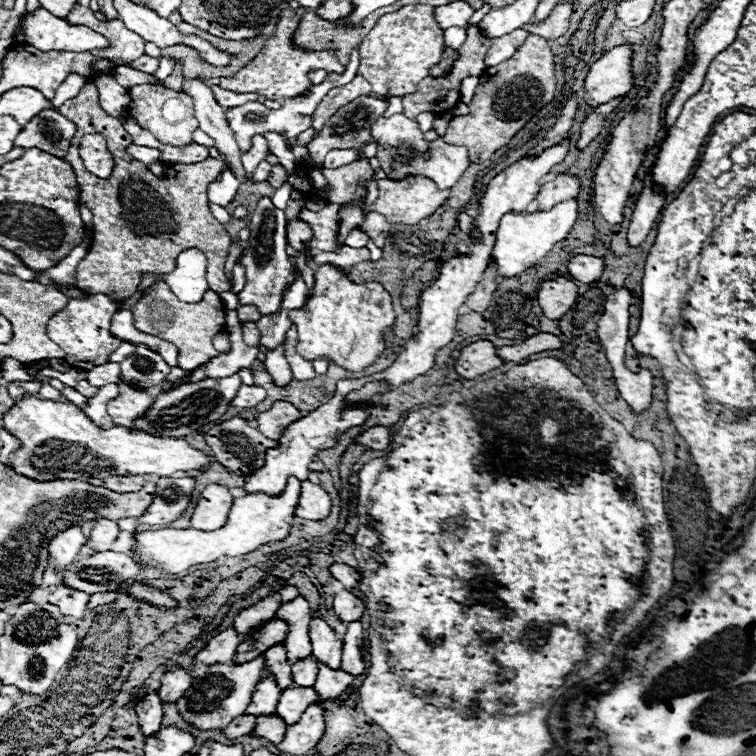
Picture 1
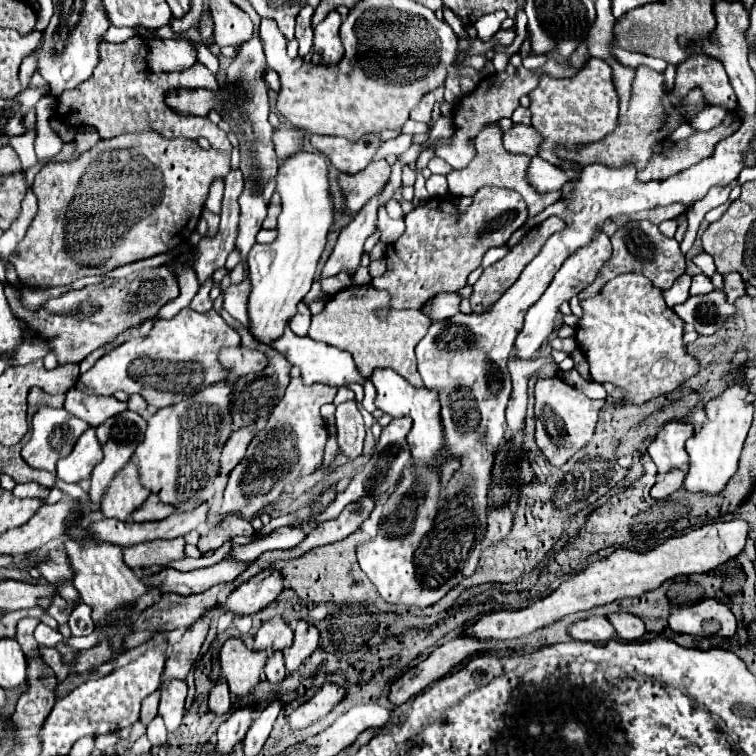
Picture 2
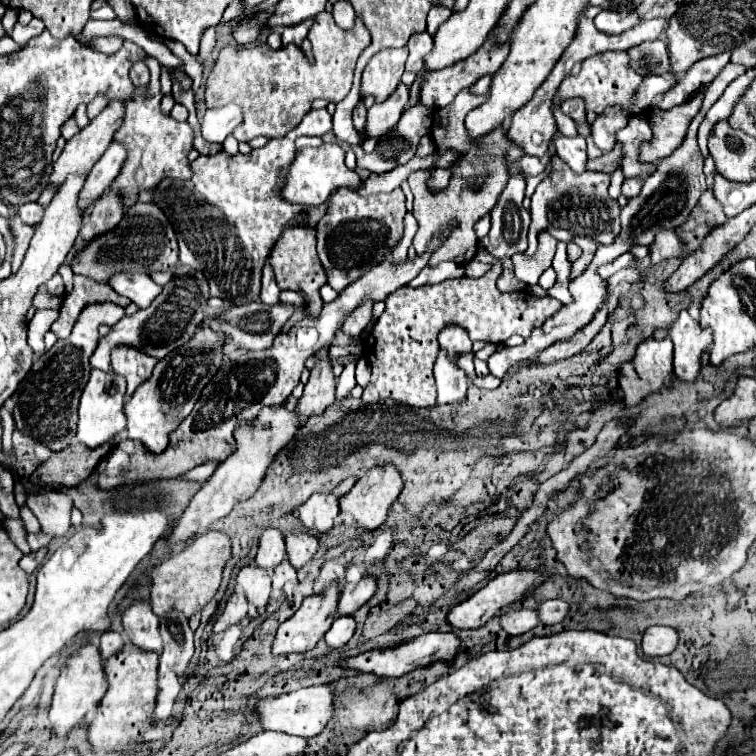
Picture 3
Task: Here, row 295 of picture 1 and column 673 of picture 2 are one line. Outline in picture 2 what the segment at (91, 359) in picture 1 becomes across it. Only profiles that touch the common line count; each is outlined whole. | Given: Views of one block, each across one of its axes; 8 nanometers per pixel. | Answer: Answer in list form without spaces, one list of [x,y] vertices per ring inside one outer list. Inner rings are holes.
[[[698,54],[678,64],[672,96],[680,98],[694,86],[702,88],[708,104],[734,104],[736,106],[736,94],[728,82],[726,70],[722,68],[722,62],[716,58]]]

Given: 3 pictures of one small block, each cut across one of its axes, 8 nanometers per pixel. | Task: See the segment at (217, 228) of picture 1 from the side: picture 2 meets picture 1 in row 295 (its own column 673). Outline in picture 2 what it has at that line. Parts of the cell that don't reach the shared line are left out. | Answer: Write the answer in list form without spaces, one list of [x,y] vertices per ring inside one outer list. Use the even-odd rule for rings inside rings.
[[[646,66],[636,70],[636,78],[632,84],[632,100],[630,100],[630,110],[626,116],[622,116],[618,120],[618,126],[614,132],[610,132],[610,136],[606,136],[606,140],[600,140],[598,144],[589,144],[579,146],[576,150],[568,151],[563,148],[557,148],[556,153],[562,158],[574,160],[579,164],[590,164],[590,162],[598,162],[598,164],[606,164],[610,168],[620,168],[624,164],[632,164],[636,166],[636,170],[644,170],[646,162],[652,158],[652,146],[656,142],[664,142],[680,124],[692,120],[700,110],[704,110],[708,104],[702,96],[700,88],[692,88],[686,96],[684,102],[680,106],[674,106],[670,102],[670,92],[664,86],[664,74],[650,70]]]

